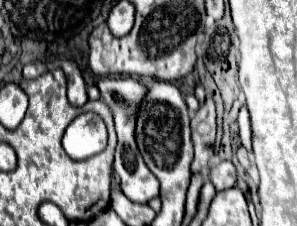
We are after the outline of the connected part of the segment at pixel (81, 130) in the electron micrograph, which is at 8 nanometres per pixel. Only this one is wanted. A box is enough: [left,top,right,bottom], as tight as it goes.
[62,112,106,160]

